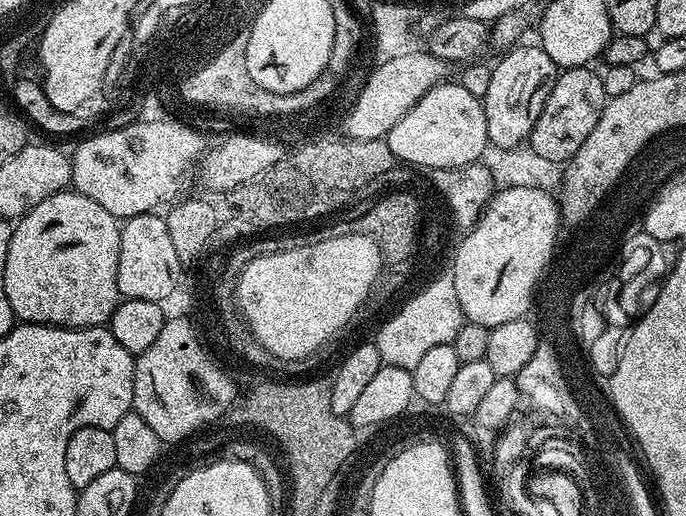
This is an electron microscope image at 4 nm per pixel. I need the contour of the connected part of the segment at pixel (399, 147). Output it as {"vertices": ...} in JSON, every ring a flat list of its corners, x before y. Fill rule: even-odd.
{"vertices":[[441,82,420,99,414,107,388,131,386,137,397,161,417,164,420,168,457,168,475,164,489,145,486,114,481,97,462,90,459,82]]}

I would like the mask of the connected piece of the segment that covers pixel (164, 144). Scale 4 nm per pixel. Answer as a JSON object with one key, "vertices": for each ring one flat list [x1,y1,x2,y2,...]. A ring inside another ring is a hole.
{"vertices":[[141,118,133,123,127,124,126,127,119,128,113,132,106,132,103,130,97,131,97,136,92,136,89,138,89,140,82,141,81,144,77,146,76,153,73,151,70,156,72,162,71,187,75,189,75,191,83,194,83,196,86,198,92,198,94,202,98,202,98,206,106,206,106,210,110,210,110,214,117,218,137,216,143,212,150,212,159,209,159,204,162,203,167,196,172,196,175,194,176,187,178,187,184,180,184,175,186,175,187,172,195,166,195,164,197,167,197,165,201,163,202,157,206,151,206,143,204,144,203,138,200,137,194,129,187,128,187,123,181,122,182,124,179,124,179,122,176,121,179,119,168,119,172,120,147,120,147,118]]}

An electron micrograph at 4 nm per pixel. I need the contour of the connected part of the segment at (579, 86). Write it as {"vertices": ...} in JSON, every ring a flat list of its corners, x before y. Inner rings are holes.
{"vertices":[[588,66,566,68,557,75,550,98,546,98,546,106,542,106,542,114,538,114,538,122,534,122,534,130,527,138,527,143,539,157,563,165,582,150,582,142,586,142,594,126,598,126,606,97,602,90,601,73,592,70]]}

